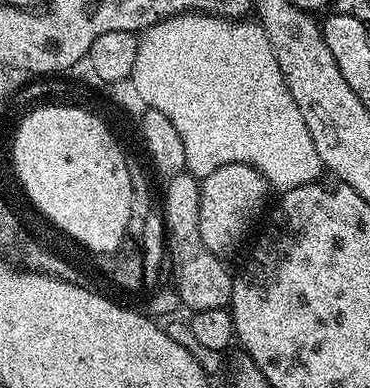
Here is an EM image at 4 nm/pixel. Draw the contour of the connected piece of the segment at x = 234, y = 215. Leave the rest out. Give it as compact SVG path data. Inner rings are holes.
M230 163L200 183L202 202L198 210L198 230L205 248L217 257L226 256L248 232L258 214L269 185L256 168L243 163Z

